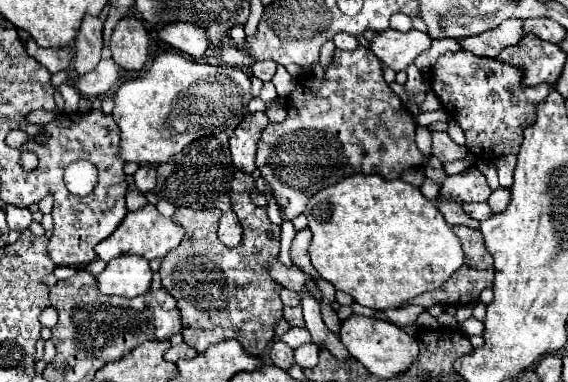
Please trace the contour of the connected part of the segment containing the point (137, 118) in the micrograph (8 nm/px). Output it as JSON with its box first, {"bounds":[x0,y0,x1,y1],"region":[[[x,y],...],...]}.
{"bounds":[113,52,251,164],"region":[[[163,52],[159,54],[151,68],[135,80],[123,82],[119,90],[115,92],[115,108],[113,118],[117,126],[121,128],[121,158],[125,162],[137,162],[137,164],[163,164],[169,162],[175,154],[179,154],[191,140],[213,132],[227,132],[231,134],[237,124],[247,114],[247,104],[251,100],[249,94],[249,76],[241,68],[229,68],[229,66],[211,66],[201,64],[189,56],[183,56],[179,52]]]}

